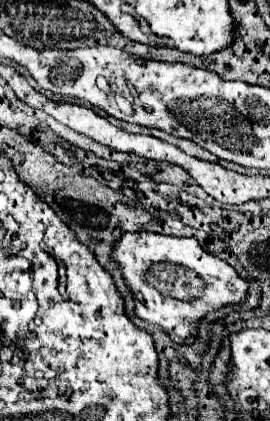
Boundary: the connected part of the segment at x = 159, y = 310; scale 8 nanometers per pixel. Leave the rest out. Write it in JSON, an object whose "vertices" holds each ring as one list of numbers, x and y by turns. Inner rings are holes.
{"vertices":[[124,232,112,246,112,260,118,264,122,278,132,292,132,298,136,302,136,308,134,308,136,316,148,324,160,326,166,334,170,334,170,338,176,344,194,342,192,336,196,334,196,324,200,318,204,318,210,310,222,308,224,304,242,302,248,290,248,282,240,278,228,262,206,252,196,238,174,238,166,234,156,234,156,232],[152,264,158,264,158,288,146,284,146,274,150,272]]}

